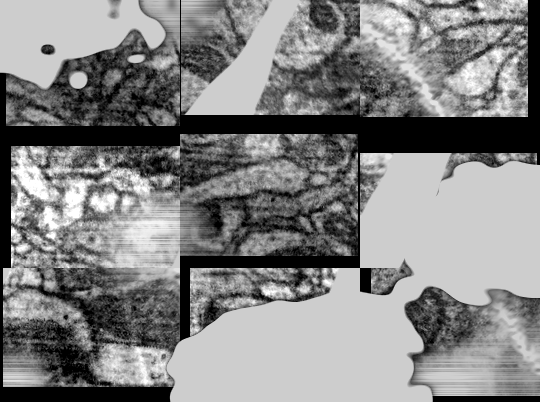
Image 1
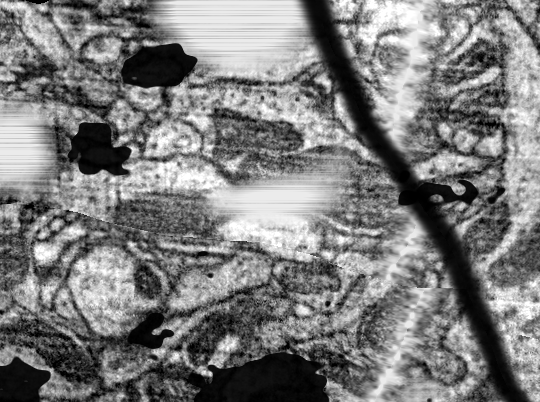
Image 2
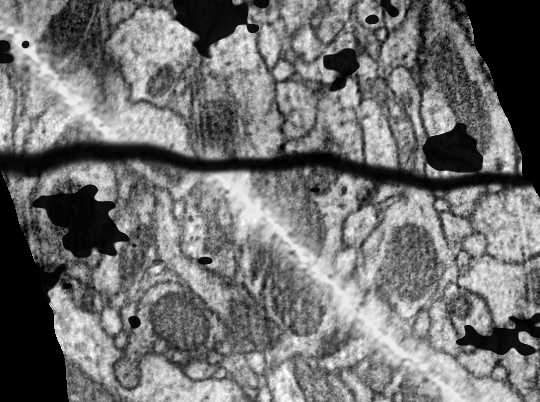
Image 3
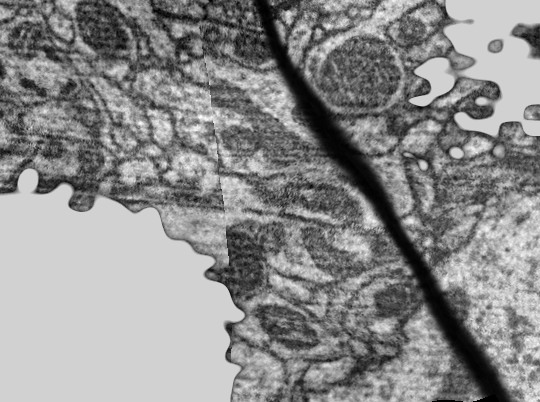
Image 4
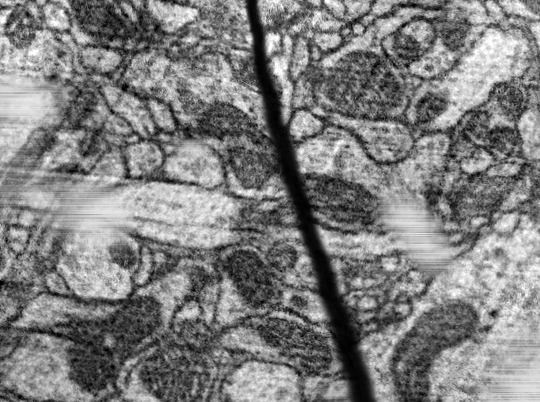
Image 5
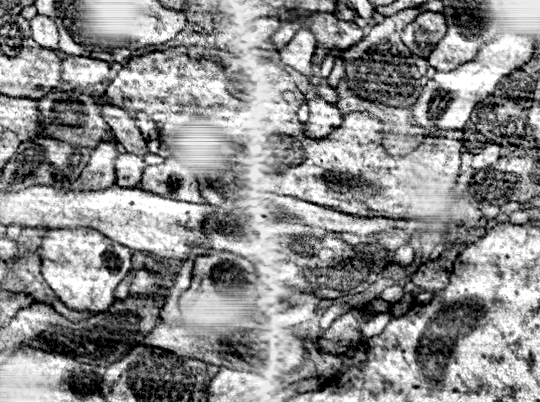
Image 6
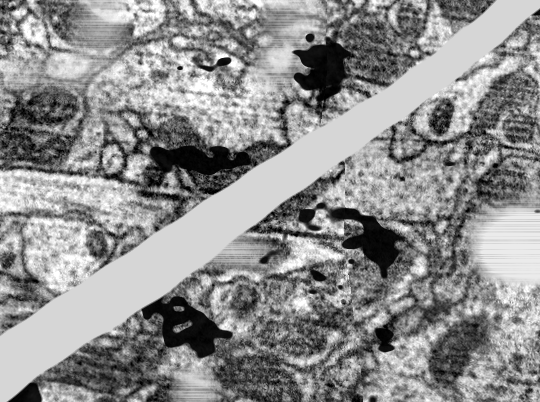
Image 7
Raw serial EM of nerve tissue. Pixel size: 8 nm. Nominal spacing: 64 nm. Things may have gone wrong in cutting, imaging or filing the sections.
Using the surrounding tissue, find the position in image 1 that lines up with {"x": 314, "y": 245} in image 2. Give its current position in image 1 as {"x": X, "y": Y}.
{"x": 160, "y": 374}

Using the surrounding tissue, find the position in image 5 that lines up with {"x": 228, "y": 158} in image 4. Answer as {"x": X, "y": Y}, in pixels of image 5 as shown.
{"x": 237, "y": 180}

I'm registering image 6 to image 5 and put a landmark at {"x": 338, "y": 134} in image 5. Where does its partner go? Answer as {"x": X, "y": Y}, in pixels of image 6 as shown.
{"x": 357, "y": 124}

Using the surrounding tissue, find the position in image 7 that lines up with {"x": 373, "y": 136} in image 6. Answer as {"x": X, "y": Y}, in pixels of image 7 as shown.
{"x": 383, "y": 141}

